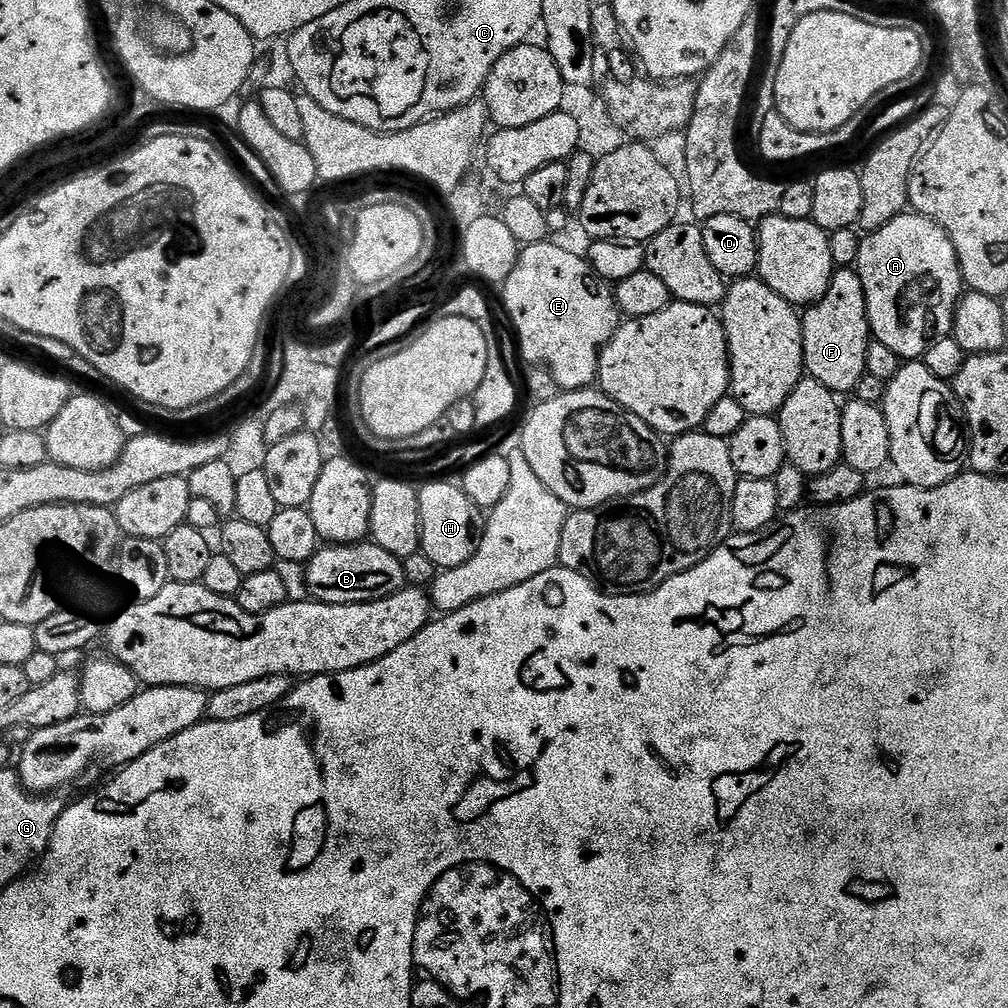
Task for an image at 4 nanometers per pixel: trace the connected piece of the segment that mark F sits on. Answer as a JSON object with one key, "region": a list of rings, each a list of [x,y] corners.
{"region":[[[855,267],[836,268],[833,271],[830,290],[826,290],[824,297],[803,313],[802,323],[807,375],[837,394],[852,392],[856,388],[856,392],[852,392],[855,399],[883,405],[888,381],[866,374],[866,350],[870,343],[868,307],[862,278]]]}

